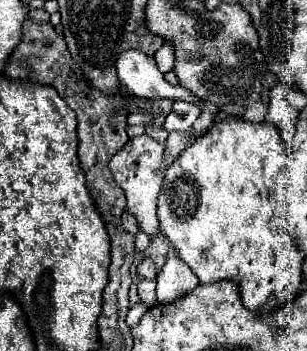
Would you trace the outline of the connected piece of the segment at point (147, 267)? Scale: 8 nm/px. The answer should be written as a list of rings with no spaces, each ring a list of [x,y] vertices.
[[[143,260],[143,262],[137,266],[137,274],[139,274],[141,278],[153,280],[153,278],[157,276],[157,268],[155,268],[155,264],[153,264],[151,260]]]

